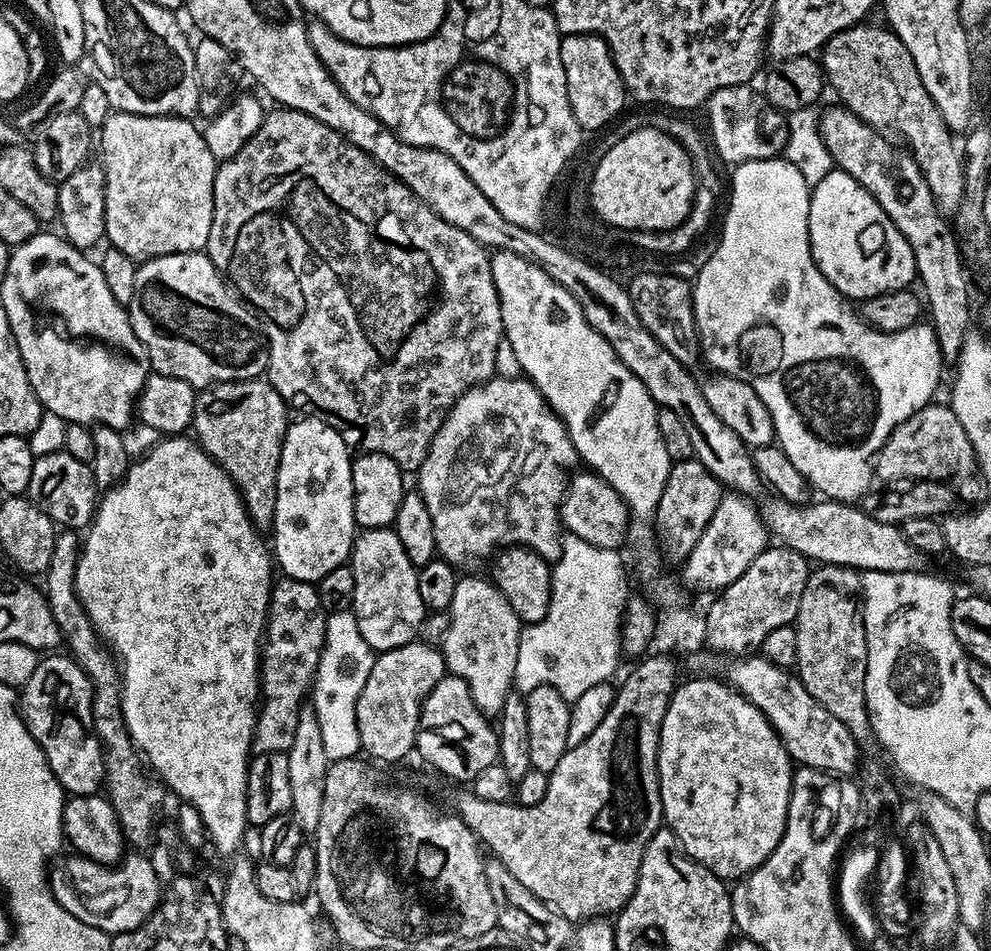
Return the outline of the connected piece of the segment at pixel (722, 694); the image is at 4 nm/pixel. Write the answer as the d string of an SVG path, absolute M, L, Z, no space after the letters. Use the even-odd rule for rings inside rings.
M688 678L679 685L672 694L672 701L666 710L666 718L660 727L660 753L656 759L656 769L660 772L660 801L664 811L662 820L667 827L671 828L672 833L682 842L686 854L690 854L702 866L706 866L711 872L722 881L735 882L741 878L747 878L751 872L782 842L782 834L786 830L788 821L788 807L792 797L792 774L794 771L794 761L788 755L786 746L778 738L778 734L772 729L772 723L758 710L758 706L751 704L742 693L736 691L731 684L723 679L716 678Z

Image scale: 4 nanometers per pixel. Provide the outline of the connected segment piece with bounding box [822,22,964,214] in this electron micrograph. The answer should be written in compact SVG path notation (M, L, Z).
M861 22L829 38L822 49L825 77L831 83L833 80L836 84L856 84L859 80L868 80L872 76L872 88L844 88L840 92L839 103L872 128L881 129L893 137L901 136L905 140L903 143L907 151L911 152L918 162L941 213L955 214L964 197L964 161L958 151L957 141L956 144L952 141L955 140L954 134L946 126L942 114L938 114L938 106L934 106L930 94L926 94L926 86L922 86L922 78L918 78L918 66L914 66L910 50L902 46L902 42L893 34L891 28L887 26L879 28L876 24L868 23Z

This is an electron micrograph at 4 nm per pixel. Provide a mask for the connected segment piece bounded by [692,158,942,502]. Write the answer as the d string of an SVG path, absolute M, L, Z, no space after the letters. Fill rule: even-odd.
M783 158L766 160L745 160L737 163L736 173L732 176L732 197L728 200L728 213L724 216L724 229L720 232L720 241L716 249L708 256L708 261L700 268L696 280L692 284L692 305L696 329L700 339L700 355L703 363L708 363L713 373L725 376L736 376L750 386L754 386L754 394L766 402L766 410L770 410L770 418L776 431L775 443L798 466L798 470L808 479L809 485L821 493L821 497L841 502L859 501L859 496L874 484L874 461L880 447L890 438L890 434L906 418L910 418L918 410L933 403L936 387L940 384L940 368L942 361L938 338L931 323L921 322L906 330L883 332L872 328L863 320L859 311L843 296L830 281L818 270L810 250L808 237L808 219L810 218L810 185L802 174L798 174L798 166L794 166Z

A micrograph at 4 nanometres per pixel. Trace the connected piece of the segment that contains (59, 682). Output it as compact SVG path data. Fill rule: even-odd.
M48 654L48 656L39 661L34 670L34 674L30 674L28 681L22 685L22 691L18 696L18 711L20 717L23 718L24 724L30 730L30 734L38 742L38 746L46 754L46 762L50 766L50 770L54 770L54 778L58 778L58 782L64 788L65 793L69 797L74 796L94 796L97 795L105 787L104 783L104 747L100 745L100 740L96 737L96 720L92 717L92 683L88 675L77 666L71 655L63 654L64 656L56 656L60 654Z

